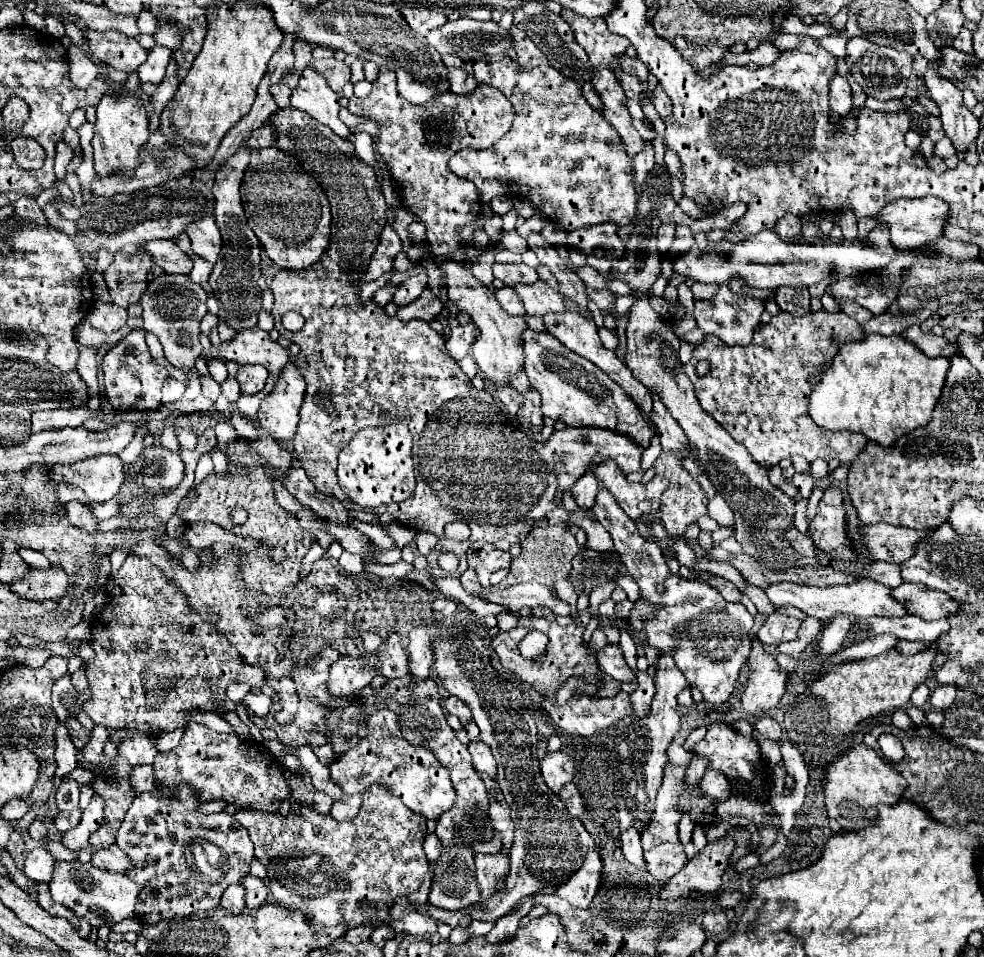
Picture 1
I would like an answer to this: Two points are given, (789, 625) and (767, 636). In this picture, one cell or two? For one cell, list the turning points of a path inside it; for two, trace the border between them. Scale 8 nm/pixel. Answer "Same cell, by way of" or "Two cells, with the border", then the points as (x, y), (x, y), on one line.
Same cell, by way of (783, 622), (775, 639)

